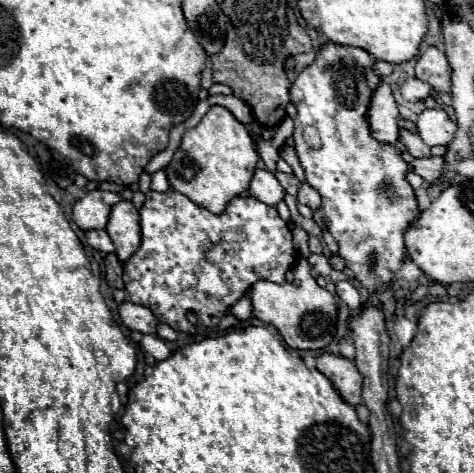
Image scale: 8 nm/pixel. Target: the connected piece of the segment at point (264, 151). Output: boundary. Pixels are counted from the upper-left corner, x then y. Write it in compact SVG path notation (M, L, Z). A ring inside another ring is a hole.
M256 140L256 146L258 146L258 152L260 152L260 158L264 160L266 164L266 170L270 172L276 172L276 162L280 160L280 154L278 150L268 142L268 140Z

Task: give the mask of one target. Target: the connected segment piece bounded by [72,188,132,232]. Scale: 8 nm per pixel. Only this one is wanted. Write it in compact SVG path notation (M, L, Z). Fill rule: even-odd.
M92 190L84 198L80 198L72 208L72 220L78 224L80 230L92 230L92 228L104 228L110 216L110 210L118 200L130 200L132 192L124 190L122 194L116 192L104 192L104 190Z

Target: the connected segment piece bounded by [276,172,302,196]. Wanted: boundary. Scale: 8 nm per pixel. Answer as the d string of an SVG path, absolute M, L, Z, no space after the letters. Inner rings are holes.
M276 172L276 178L278 178L278 182L284 186L284 190L288 192L288 194L292 194L292 196L296 196L296 192L298 192L298 188L300 188L300 180L294 176L294 174L284 174L284 172Z

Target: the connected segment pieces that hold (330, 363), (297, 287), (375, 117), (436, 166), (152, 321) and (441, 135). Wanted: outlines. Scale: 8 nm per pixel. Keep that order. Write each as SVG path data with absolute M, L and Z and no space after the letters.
M322 354L316 368L330 378L342 400L346 400L350 406L358 406L362 402L362 374L352 360L336 354Z
M298 258L296 262L296 280L274 284L268 280L260 280L252 286L250 298L254 306L254 316L266 324L272 324L286 344L296 350L318 350L326 348L334 336L336 336L336 318L338 318L338 306L334 296L316 284L316 280L310 276L310 264L304 258Z
M382 82L372 96L372 106L368 110L368 122L372 128L372 136L380 142L396 144L400 138L398 118L400 118L398 104L392 96L392 90L386 82Z
M430 156L430 158L418 158L410 164L410 170L420 174L426 184L432 184L434 180L440 180L444 172L444 158L442 156Z
M122 302L120 304L120 318L124 322L124 326L128 326L130 330L138 330L142 334L156 334L156 318L154 314L144 308L144 306L138 306L138 304L132 304L132 302Z
M442 108L424 110L418 116L418 134L428 146L446 146L450 140L454 140L458 124L454 118L450 118Z

